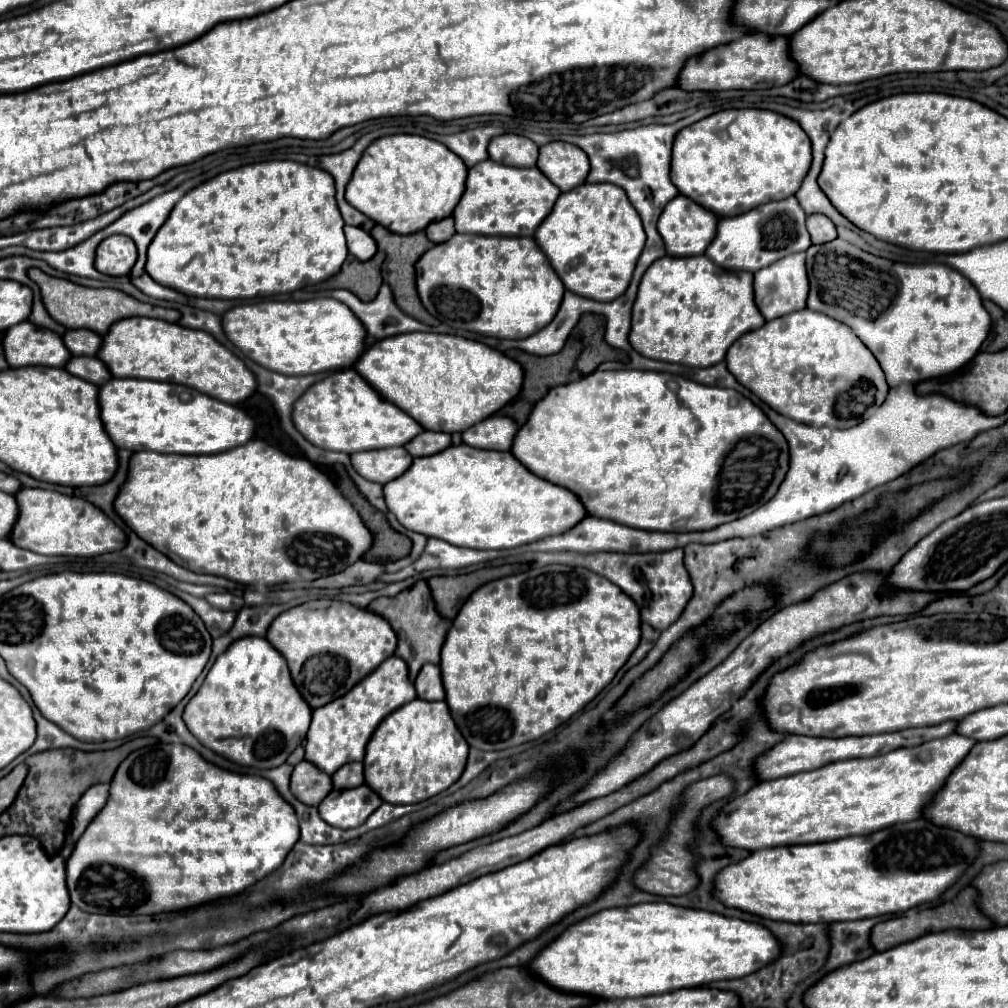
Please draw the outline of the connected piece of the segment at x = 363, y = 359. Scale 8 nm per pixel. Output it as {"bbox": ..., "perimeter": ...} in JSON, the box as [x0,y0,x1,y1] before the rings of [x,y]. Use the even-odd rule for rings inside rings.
{"bbox":[354,333,522,433],"perimeter":[[[402,333],[370,345],[354,363],[358,375],[424,429],[456,433],[490,417],[522,387],[522,367],[484,343],[438,333]]]}

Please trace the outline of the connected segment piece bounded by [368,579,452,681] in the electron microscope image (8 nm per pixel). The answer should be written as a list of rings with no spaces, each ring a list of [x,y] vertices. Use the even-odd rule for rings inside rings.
[[[422,579],[416,585],[412,585],[410,589],[404,589],[402,593],[394,595],[394,597],[378,597],[368,605],[370,611],[386,617],[392,625],[392,629],[398,633],[398,647],[396,647],[396,655],[402,657],[408,663],[408,671],[410,671],[410,679],[414,681],[420,667],[424,663],[440,663],[440,649],[444,645],[446,633],[452,625],[452,619],[444,619],[438,611],[436,611],[436,603],[432,599],[430,587],[428,583]]]

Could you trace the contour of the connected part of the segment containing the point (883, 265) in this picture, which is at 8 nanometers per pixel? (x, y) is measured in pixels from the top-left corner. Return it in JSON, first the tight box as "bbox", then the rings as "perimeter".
{"bbox":[806,239,990,387],"perimeter":[[[834,239],[832,243],[812,245],[806,251],[806,267],[810,279],[808,309],[840,319],[840,323],[848,325],[878,359],[890,387],[898,387],[902,383],[916,385],[926,379],[960,371],[974,359],[988,337],[990,315],[982,305],[980,293],[964,275],[946,265],[894,265],[888,259],[874,257],[842,239]]]}

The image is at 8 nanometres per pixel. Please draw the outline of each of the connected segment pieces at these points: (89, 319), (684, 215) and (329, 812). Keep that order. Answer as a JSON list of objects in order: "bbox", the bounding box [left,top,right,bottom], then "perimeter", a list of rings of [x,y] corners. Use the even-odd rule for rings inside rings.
[{"bbox":[28,269,180,335],"perimeter":[[[28,269],[28,277],[40,287],[40,295],[42,295],[42,303],[46,307],[46,311],[50,313],[50,317],[64,325],[66,329],[92,329],[98,335],[104,335],[108,331],[108,327],[124,317],[154,317],[154,319],[162,319],[162,321],[170,321],[176,323],[180,319],[180,311],[176,309],[166,309],[166,307],[152,307],[148,303],[140,303],[134,297],[116,291],[116,289],[90,289],[90,287],[82,287],[76,285],[72,281],[66,279],[58,279],[58,277],[50,277],[46,273],[42,273],[40,269]]]},{"bbox":[658,195,718,257],"perimeter":[[[678,195],[664,207],[660,219],[658,219],[658,233],[662,235],[666,255],[670,257],[692,257],[692,255],[702,255],[704,247],[712,243],[716,235],[716,223],[718,219],[712,215],[712,211],[704,211],[698,203],[692,203],[690,199],[684,199],[684,195]]]},{"bbox":[318,785,382,829],"perimeter":[[[360,785],[354,789],[332,789],[318,805],[318,811],[332,827],[352,829],[362,825],[380,805],[382,799],[368,785]]]}]

